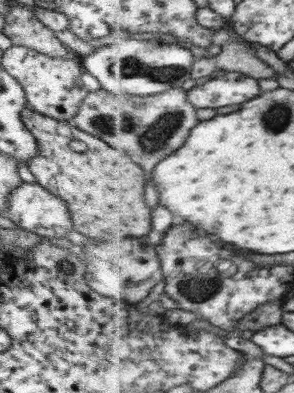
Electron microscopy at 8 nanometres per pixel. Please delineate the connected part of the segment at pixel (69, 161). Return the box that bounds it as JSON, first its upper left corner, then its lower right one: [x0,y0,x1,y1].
[21,106,152,247]

